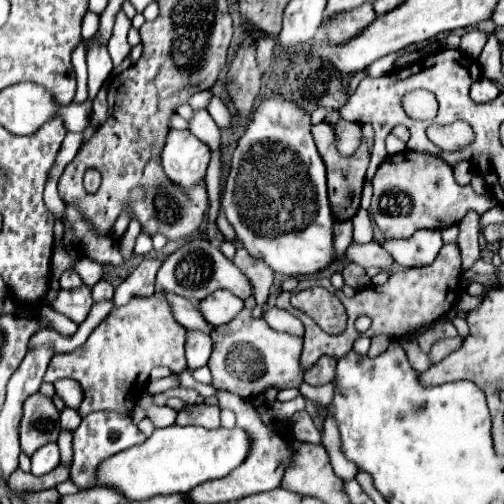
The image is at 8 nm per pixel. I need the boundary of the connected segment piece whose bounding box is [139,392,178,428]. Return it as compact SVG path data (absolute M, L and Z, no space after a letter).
M147 392L140 399L139 405L148 410L148 418L152 420L154 428L166 428L176 422L178 412L168 406L154 406L152 398L148 396Z

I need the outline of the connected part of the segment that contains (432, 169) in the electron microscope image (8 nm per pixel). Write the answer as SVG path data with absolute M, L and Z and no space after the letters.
M412 150L388 156L380 164L372 180L372 186L374 186L374 196L370 214L376 226L384 232L384 238L388 240L410 238L416 230L422 228L442 230L458 224L470 210L484 214L486 210L498 204L498 200L490 194L478 196L472 190L472 186L460 186L452 176L452 166L448 166L440 156Z

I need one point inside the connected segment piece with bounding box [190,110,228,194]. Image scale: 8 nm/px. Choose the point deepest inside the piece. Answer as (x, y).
(202, 126)

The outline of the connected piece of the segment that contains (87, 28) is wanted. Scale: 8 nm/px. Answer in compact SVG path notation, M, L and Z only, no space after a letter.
M86 12L84 20L82 20L82 38L84 38L84 40L92 38L92 36L96 34L96 30L98 30L98 14Z

